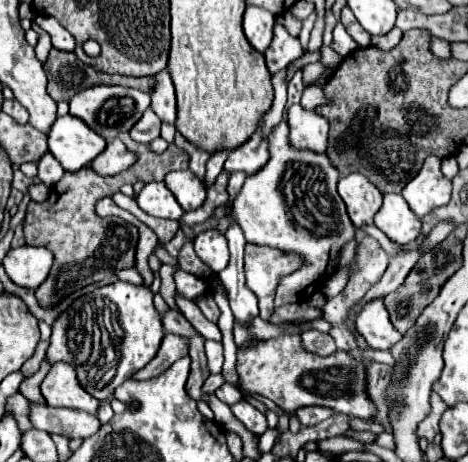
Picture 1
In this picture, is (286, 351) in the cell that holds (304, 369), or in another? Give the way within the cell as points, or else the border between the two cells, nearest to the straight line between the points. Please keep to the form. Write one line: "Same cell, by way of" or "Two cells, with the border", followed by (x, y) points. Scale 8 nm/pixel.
Same cell, by way of (296, 358)

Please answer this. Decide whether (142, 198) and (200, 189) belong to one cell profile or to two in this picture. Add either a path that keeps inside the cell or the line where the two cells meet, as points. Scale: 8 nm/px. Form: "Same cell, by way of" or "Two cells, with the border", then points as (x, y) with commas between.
Two cells, with the border (164, 181), (166, 188), (169, 188), (170, 192), (174, 194), (174, 198), (185, 210), (185, 213)

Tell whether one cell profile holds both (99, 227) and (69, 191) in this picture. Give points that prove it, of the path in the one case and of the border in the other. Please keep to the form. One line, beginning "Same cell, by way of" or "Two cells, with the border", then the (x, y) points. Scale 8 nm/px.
Same cell, by way of (85, 207)

